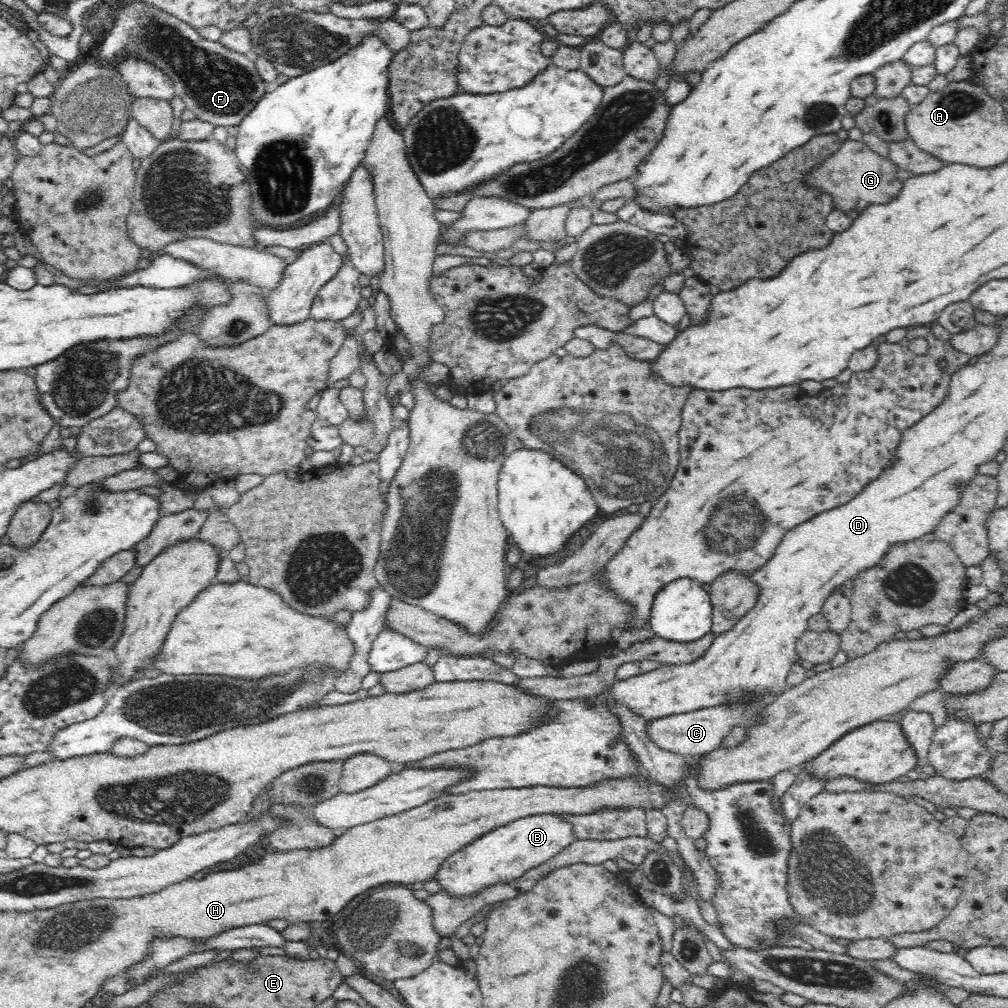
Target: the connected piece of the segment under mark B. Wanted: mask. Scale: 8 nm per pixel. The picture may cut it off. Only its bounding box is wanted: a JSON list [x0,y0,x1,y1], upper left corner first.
[435,814,574,899]

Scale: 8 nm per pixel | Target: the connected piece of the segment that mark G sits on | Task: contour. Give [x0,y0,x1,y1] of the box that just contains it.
[804,139,904,215]

